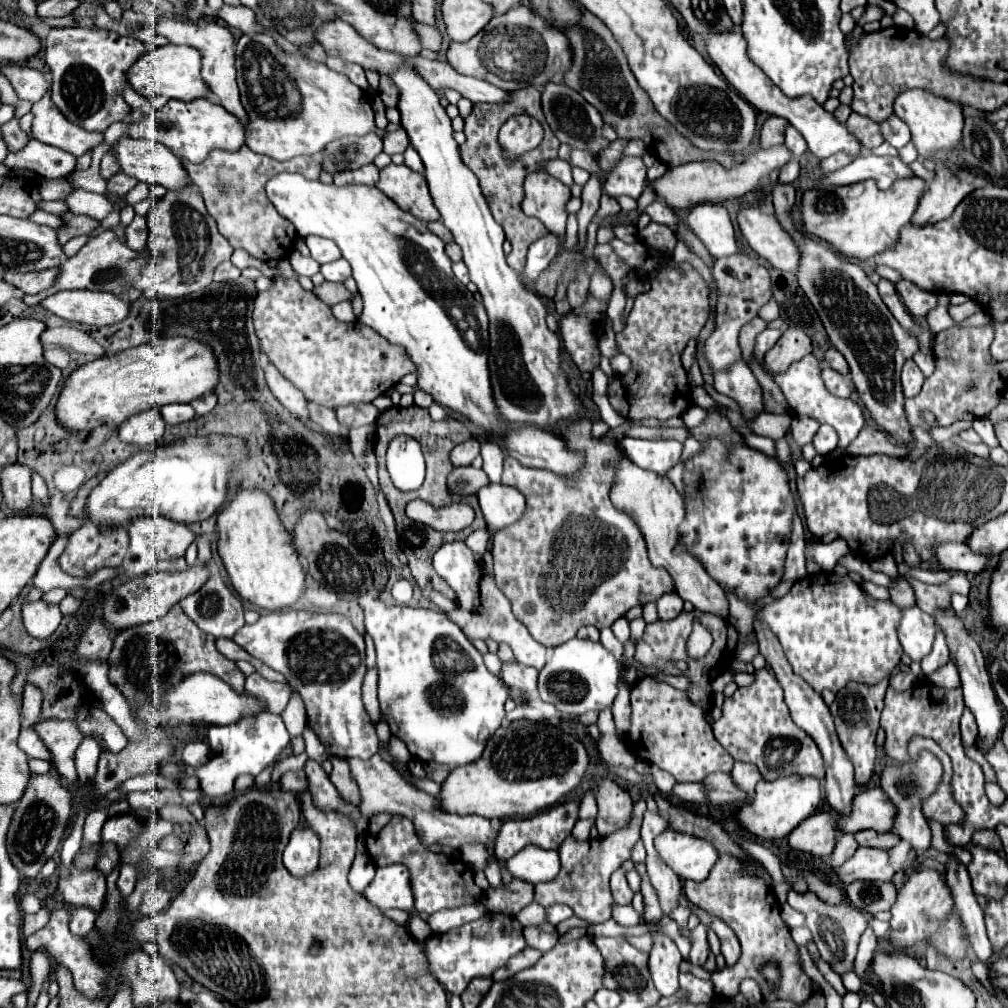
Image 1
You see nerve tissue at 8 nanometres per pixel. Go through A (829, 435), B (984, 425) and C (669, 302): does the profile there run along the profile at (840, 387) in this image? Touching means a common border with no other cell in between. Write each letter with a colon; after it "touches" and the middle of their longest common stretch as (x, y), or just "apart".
A: apart
B: apart
C: apart

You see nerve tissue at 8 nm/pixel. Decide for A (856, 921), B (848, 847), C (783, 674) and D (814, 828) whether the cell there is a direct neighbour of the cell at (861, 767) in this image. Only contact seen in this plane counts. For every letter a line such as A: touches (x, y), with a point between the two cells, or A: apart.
A: apart
B: apart
C: touches (842, 746)
D: apart

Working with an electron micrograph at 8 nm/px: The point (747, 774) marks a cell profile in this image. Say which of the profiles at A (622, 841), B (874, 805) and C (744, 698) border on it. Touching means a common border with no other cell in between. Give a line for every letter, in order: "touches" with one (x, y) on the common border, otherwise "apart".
A: apart
B: apart
C: touches (751, 764)

